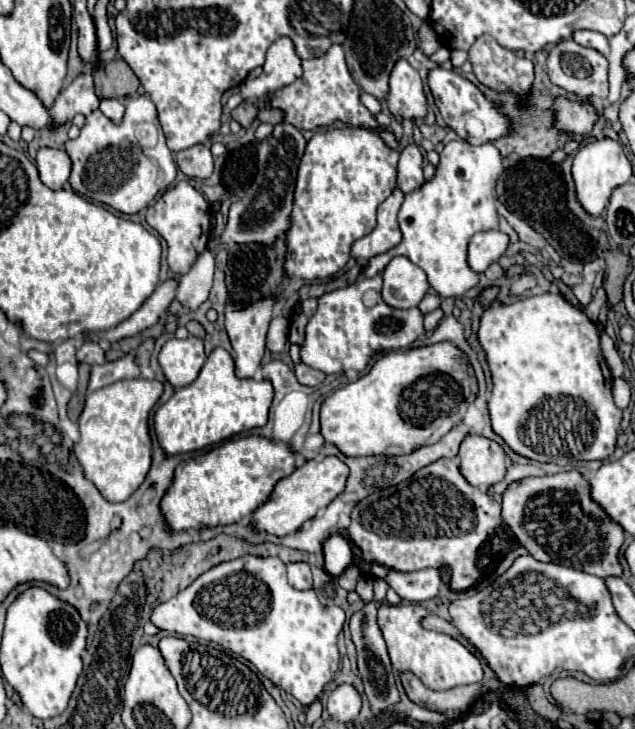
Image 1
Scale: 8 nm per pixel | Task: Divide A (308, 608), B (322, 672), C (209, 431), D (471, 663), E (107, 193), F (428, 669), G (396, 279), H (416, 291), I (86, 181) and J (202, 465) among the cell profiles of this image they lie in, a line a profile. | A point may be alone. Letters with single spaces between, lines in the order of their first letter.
A B
C
D F
E I
G H
J

